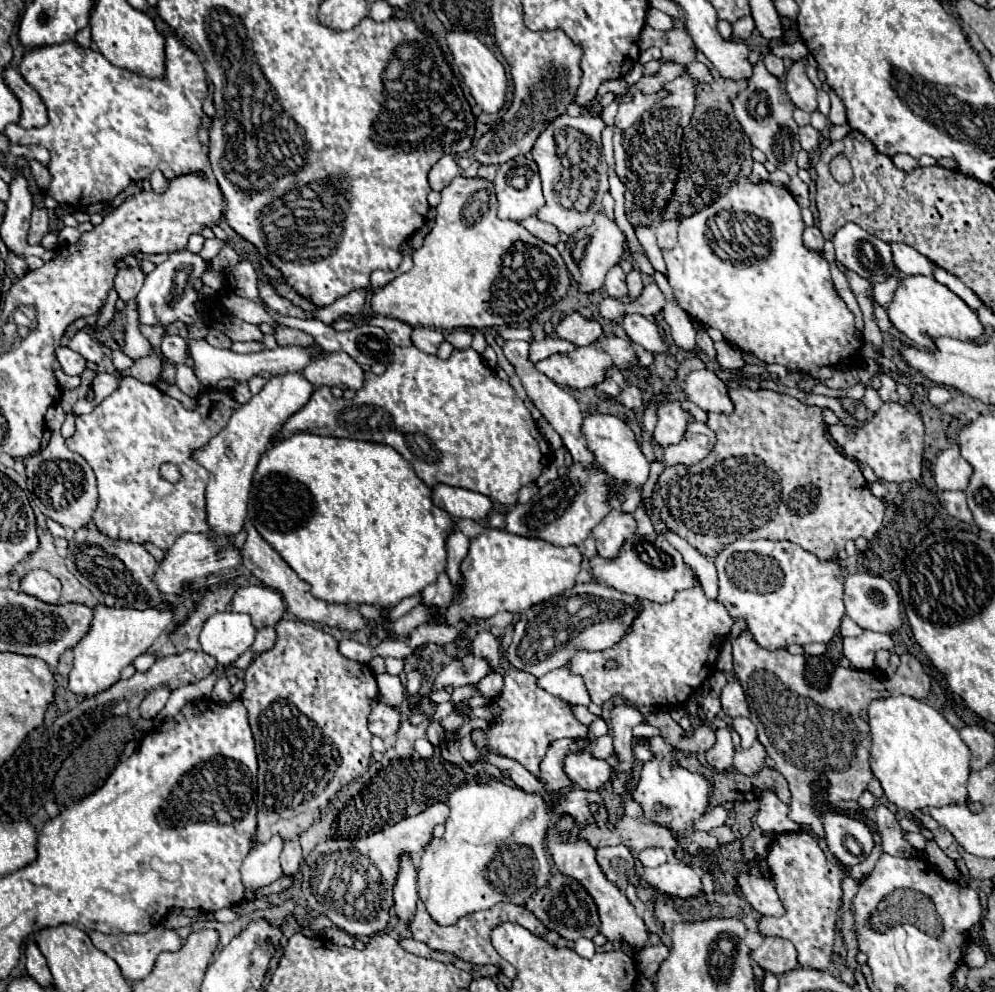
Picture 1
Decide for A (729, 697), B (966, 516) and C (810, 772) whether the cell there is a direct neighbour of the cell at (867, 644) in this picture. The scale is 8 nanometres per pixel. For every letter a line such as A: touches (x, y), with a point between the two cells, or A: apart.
A: apart
B: apart
C: touches (864, 670)

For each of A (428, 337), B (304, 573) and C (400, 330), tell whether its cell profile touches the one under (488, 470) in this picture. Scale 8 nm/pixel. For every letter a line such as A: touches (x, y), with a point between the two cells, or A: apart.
A: touches (422, 351)
B: touches (367, 441)
C: touches (403, 345)

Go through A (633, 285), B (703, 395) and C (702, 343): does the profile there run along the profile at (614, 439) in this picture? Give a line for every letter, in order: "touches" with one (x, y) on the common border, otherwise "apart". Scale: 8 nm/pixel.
A: apart
B: apart
C: apart

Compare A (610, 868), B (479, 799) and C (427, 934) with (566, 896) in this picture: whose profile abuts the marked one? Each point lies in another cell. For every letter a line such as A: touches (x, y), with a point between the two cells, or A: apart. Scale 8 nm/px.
A: apart
B: touches (538, 887)
C: touches (536, 917)

